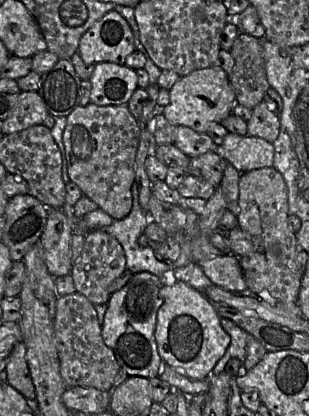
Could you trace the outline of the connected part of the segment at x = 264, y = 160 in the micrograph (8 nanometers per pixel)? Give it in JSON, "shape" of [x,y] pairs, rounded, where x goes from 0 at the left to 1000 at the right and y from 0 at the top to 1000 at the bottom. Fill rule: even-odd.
{"shape":[[[738,317],[699,358],[777,416],[883,399],[883,346],[841,329]]]}

